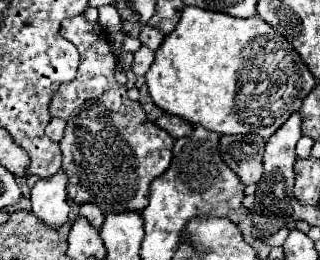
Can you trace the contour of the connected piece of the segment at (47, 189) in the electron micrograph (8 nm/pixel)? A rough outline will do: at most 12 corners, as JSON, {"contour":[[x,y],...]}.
{"contour":[[67,173],[31,189],[33,213],[47,225],[67,221]]}

